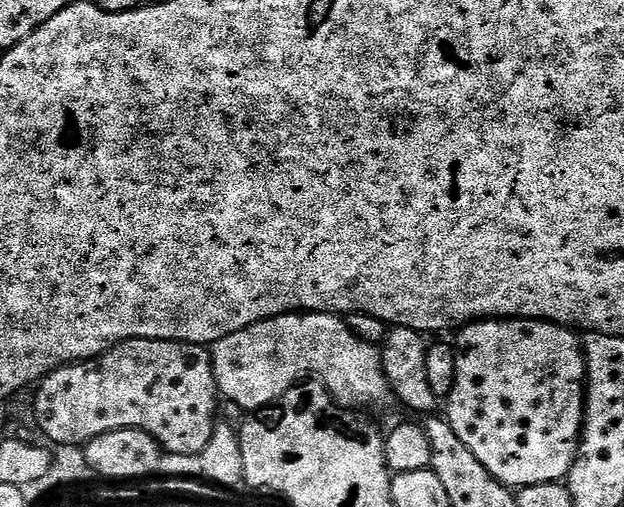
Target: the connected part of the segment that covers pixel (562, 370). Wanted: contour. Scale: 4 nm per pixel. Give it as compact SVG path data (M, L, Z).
M485 319L469 323L459 330L460 338L454 341L458 354L456 359L456 378L452 394L446 399L448 413L446 419L454 427L454 435L474 451L474 459L490 471L496 481L501 481L513 491L519 491L538 483L563 482L580 450L580 431L584 427L584 399L586 396L586 374L584 371L584 346L581 338L571 328L554 325L551 321L526 321L523 319Z

